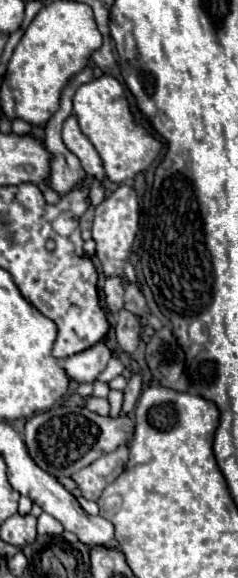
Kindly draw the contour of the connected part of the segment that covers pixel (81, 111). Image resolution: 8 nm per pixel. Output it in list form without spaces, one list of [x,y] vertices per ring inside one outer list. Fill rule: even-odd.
[[[103,74],[101,78],[95,78],[79,86],[79,90],[73,96],[73,112],[79,120],[83,134],[99,152],[105,174],[111,182],[119,184],[135,178],[135,174],[143,172],[157,158],[161,150],[161,142],[149,136],[141,126],[133,122],[123,86],[113,76]]]

